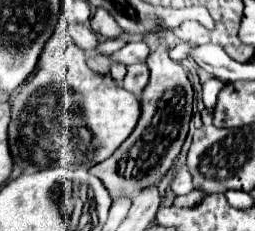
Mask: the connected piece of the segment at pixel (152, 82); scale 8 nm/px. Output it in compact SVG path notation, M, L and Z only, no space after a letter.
M161 44L157 52L149 54L147 66L151 70L151 78L149 78L149 86L143 90L139 98L141 116L135 130L115 150L111 158L95 164L89 170L105 184L113 200L119 198L119 194L127 194L129 198L133 198L135 194L139 194L139 190L145 190L147 186L161 182L163 176L173 168L189 132L193 88L189 84L185 68L169 58L165 44Z

